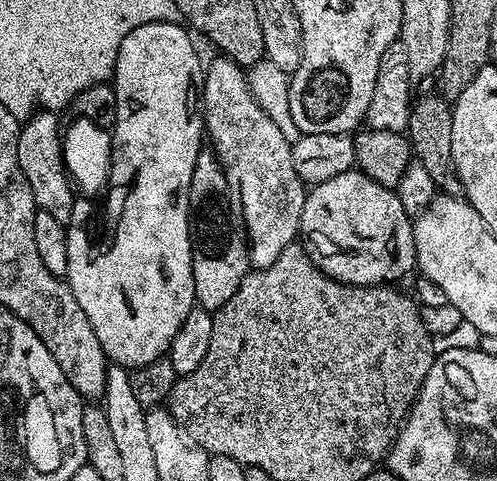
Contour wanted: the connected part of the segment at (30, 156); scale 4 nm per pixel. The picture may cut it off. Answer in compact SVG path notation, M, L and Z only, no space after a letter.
M39 109L25 120L21 124L22 132L18 138L18 156L20 169L24 169L24 181L28 181L28 189L32 189L35 208L56 217L56 221L69 224L72 213L76 210L76 187L63 155L63 132L60 127L58 129L58 118L55 112Z

